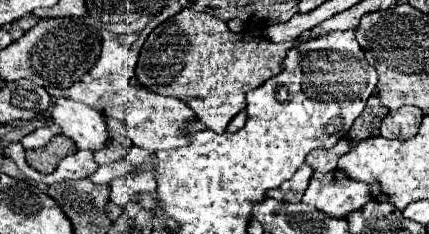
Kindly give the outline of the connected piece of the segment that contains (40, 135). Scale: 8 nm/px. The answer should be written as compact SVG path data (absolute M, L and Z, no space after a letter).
M40 127L28 133L26 137L22 137L20 143L24 145L24 149L38 149L38 147L44 147L44 143L48 143L52 137L54 137L54 131L50 127Z

